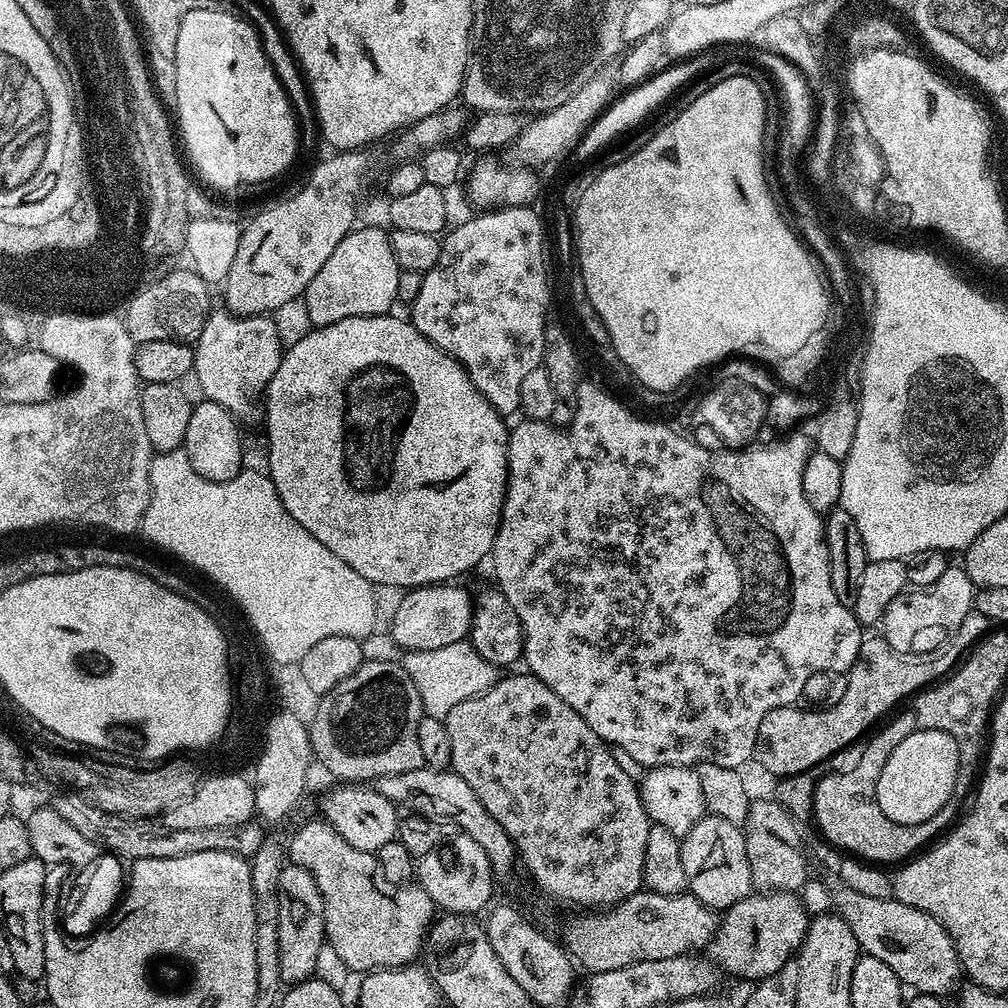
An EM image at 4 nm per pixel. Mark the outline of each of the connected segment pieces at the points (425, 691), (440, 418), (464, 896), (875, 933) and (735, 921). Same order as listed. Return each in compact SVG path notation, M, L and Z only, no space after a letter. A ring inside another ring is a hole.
M464 640L442 646L438 650L404 652L402 658L402 666L408 671L408 677L418 690L418 698L422 700L425 716L439 720L448 717L450 710L454 710L458 702L466 702L490 690L498 679L497 665L486 662L472 644Z
M396 314L359 316L358 318L342 318L342 322L334 322L330 326L322 326L321 328L313 327L283 353L281 364L278 366L277 372L274 373L272 380L267 386L266 401L267 400L268 468L266 467L266 474L274 482L282 506L287 510L288 514L294 518L294 522L298 522L311 536L318 538L318 542L322 542L322 546L326 546L326 550L338 554L338 558L342 558L342 562L346 562L346 566L358 570L358 574L362 574L362 578L366 578L374 586L385 584L388 588L411 590L414 588L422 588L426 584L443 584L445 582L455 581L457 578L460 578L456 576L462 575L463 572L470 571L475 564L480 564L483 560L485 563L486 557L492 551L492 543L494 542L496 531L500 525L504 495L508 489L508 433L510 428L509 425L504 425L507 424L505 417L501 416L499 412L496 412L494 406L490 406L490 402L486 402L486 398L483 394L476 389L474 382L468 377L468 371L466 371L454 357L447 356L441 348L431 344L407 319L399 320Z
M463 834L457 835L457 837L452 844L453 850L456 851L456 861L453 864L447 864L440 857L439 851L428 852L415 861L414 880L422 890L426 890L426 894L437 909L443 910L445 913L476 914L479 908L487 909L493 903L492 860L486 854L486 850L482 850L482 846L478 846L478 842L474 842L474 838Z
M843 886L833 887L831 895L835 911L850 926L854 938L860 943L861 953L886 962L886 966L890 966L890 970L894 970L894 974L898 974L901 985L907 986L909 989L912 987L911 991L916 994L941 998L947 997L946 994L952 987L954 987L953 989L957 987L956 979L962 976L962 965L960 956L956 952L956 943L930 914L926 914L914 906L906 906L895 898L886 900L866 898L866 894L858 894L858 890L850 890Z
M766 892L763 894L749 894L734 906L723 909L722 915L718 920L716 935L706 946L707 959L713 964L724 968L732 976L737 976L740 980L750 980L757 982L772 976L776 971L782 970L786 964L799 953L802 942L808 933L810 915L800 901L799 895L791 892Z

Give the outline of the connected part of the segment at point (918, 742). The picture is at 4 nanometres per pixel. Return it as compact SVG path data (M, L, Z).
M917 728L886 758L882 774L878 774L876 801L882 814L895 824L924 824L932 820L946 806L959 769L958 742L950 734L937 728Z

